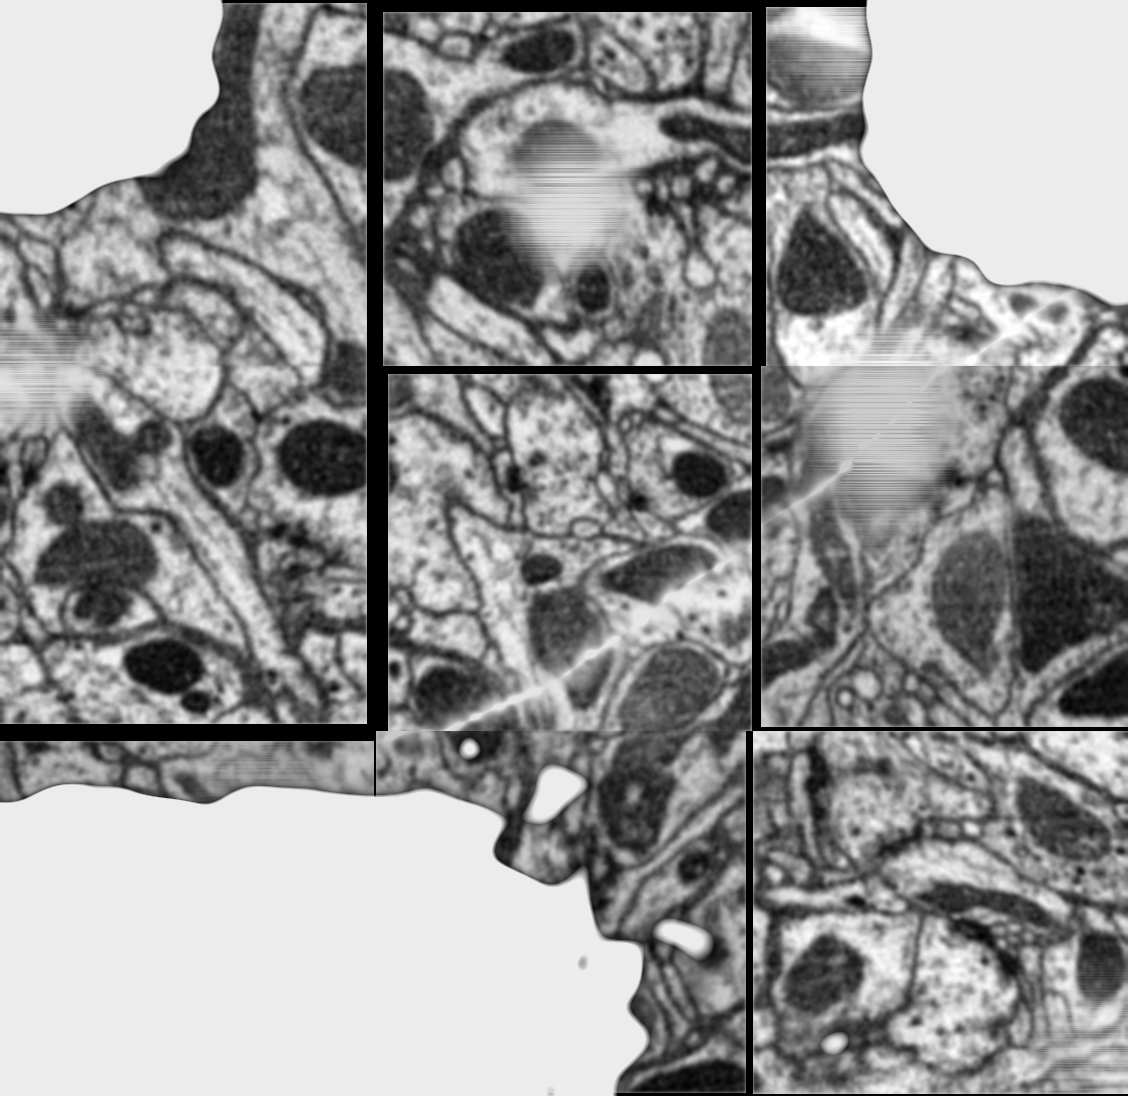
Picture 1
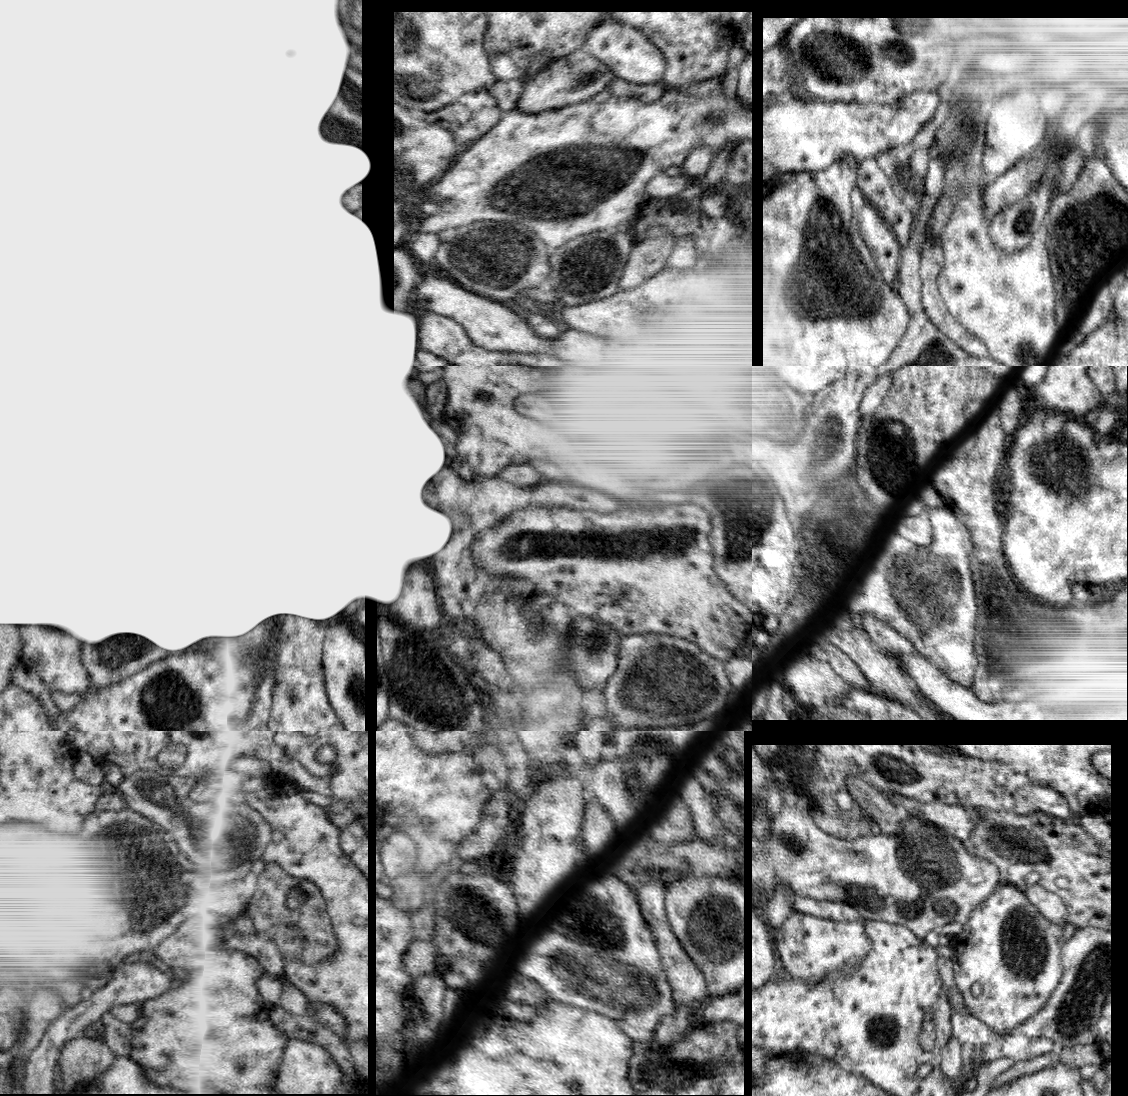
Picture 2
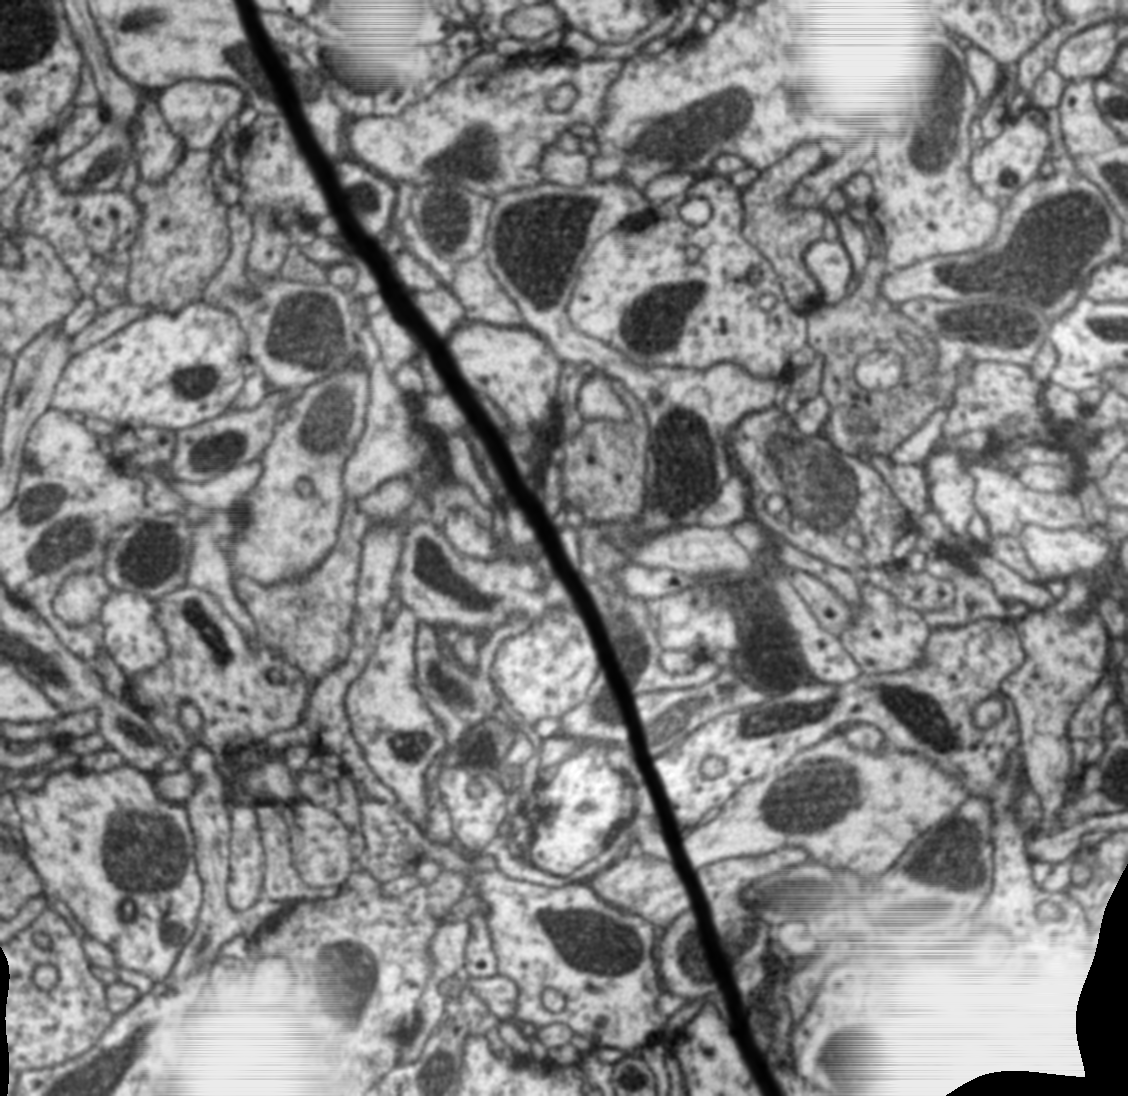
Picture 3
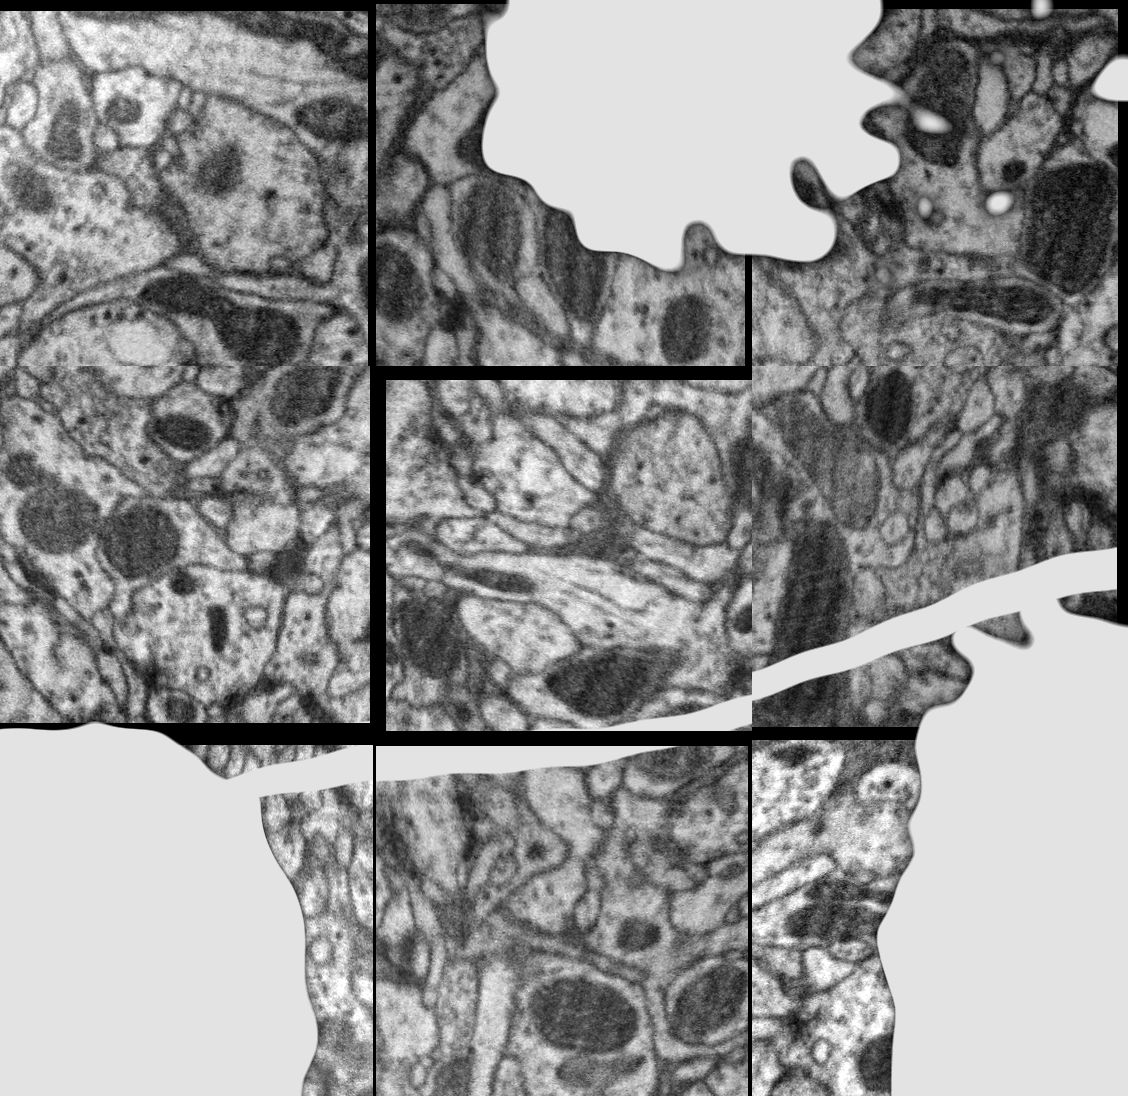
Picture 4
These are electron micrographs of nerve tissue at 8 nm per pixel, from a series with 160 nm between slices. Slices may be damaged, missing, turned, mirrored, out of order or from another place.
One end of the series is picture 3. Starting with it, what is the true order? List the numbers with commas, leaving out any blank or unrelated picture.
3, 4, 2, 1

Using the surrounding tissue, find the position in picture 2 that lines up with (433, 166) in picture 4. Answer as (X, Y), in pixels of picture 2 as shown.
(430, 211)

